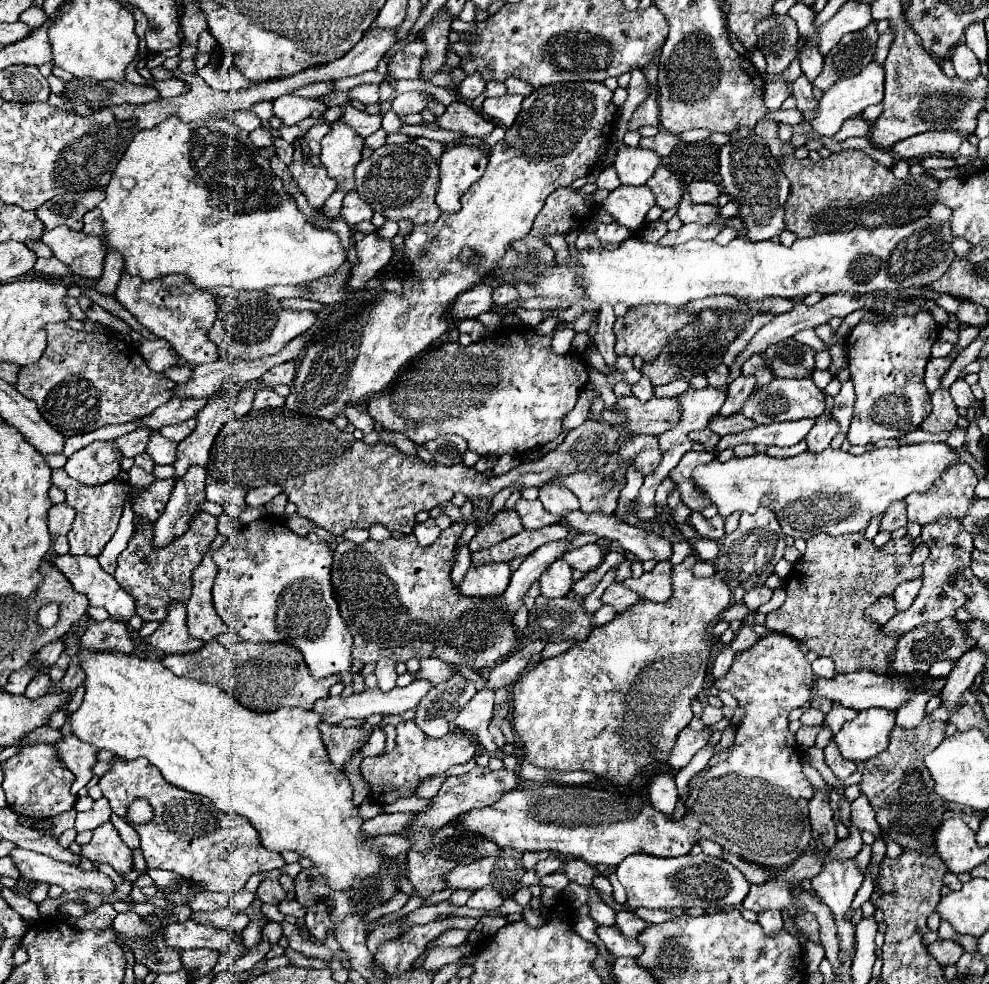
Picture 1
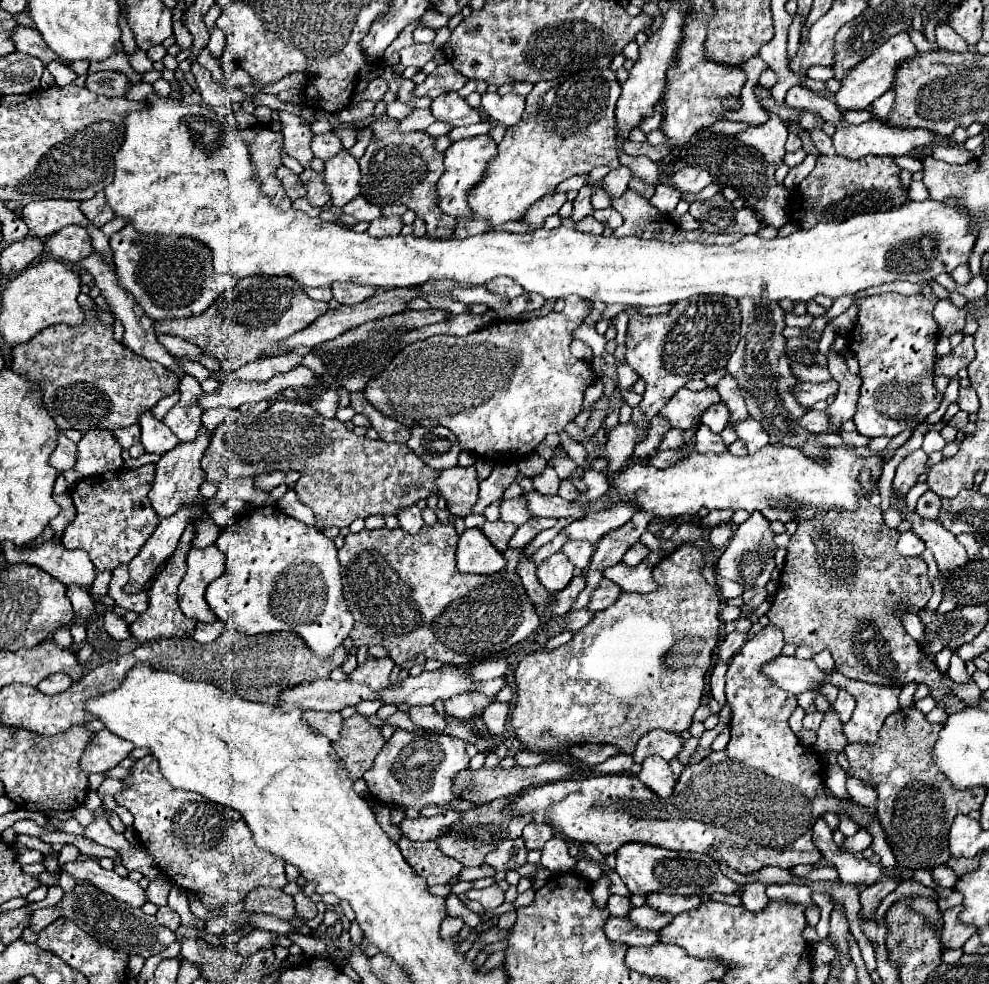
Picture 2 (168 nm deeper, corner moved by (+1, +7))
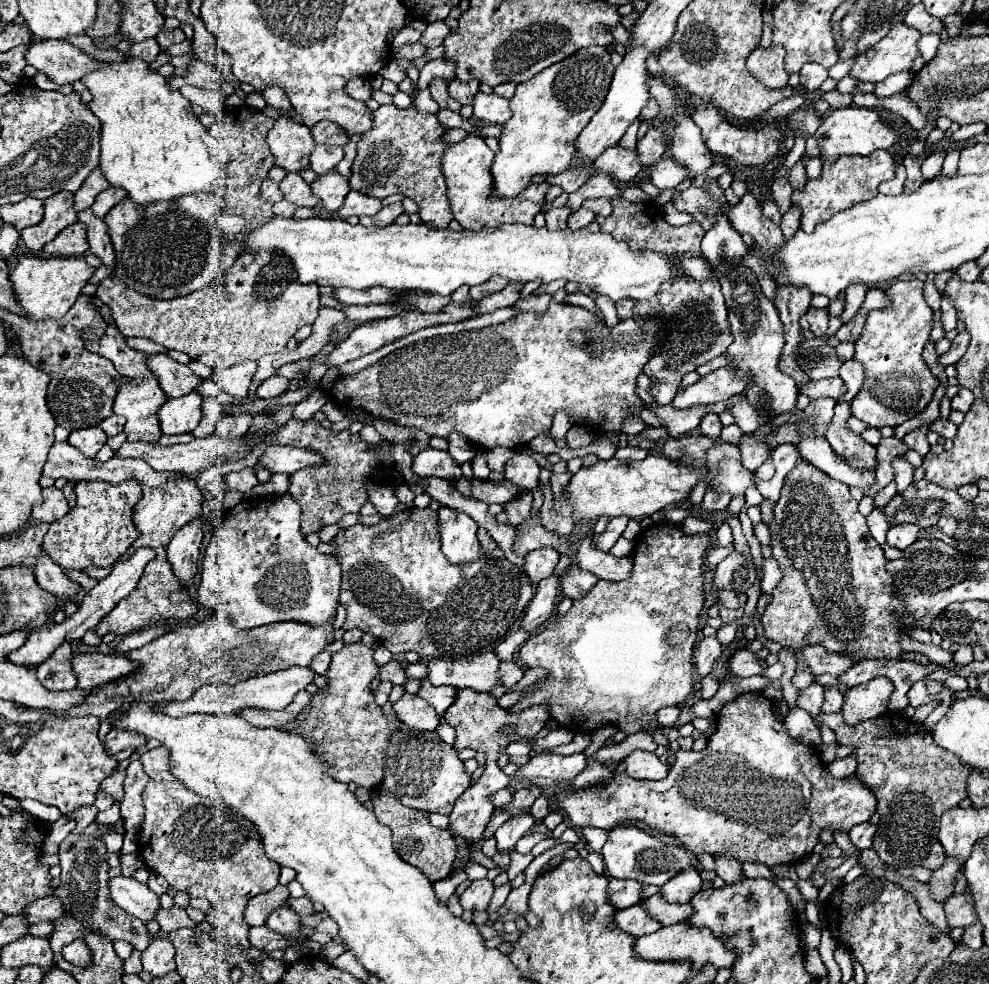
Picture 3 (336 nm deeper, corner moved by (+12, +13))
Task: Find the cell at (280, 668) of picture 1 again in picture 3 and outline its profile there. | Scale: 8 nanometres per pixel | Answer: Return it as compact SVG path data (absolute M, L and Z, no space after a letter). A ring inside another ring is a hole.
M214 615L208 621L202 621L194 627L182 627L172 633L166 633L160 639L150 641L148 645L124 653L124 657L136 663L136 669L112 683L92 689L92 693L78 705L68 711L56 711L48 707L34 709L38 713L52 713L58 717L84 717L96 715L100 719L108 717L114 707L124 699L144 699L144 701L162 701L162 699L188 699L202 685L226 683L236 685L256 675L268 675L282 671L294 665L308 667L312 659L324 651L334 641L334 627L304 627L302 623L274 623L262 625L258 629L236 629L228 617Z

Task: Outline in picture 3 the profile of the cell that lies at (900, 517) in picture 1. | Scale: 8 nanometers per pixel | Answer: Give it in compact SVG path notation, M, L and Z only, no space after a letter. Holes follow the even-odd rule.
M922 425L922 427L914 429L912 433L908 433L902 441L908 445L908 449L918 451L920 455L926 455L930 451L930 445L926 441L926 433L928 433L928 425Z

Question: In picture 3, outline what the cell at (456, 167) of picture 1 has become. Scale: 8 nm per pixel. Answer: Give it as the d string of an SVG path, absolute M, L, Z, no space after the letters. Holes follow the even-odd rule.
M468 135L458 143L450 143L444 157L442 157L442 173L446 177L446 195L454 213L454 219L464 227L464 229L482 229L486 227L498 227L504 223L524 223L532 225L534 215L542 211L544 207L544 195L550 189L550 183L532 183L526 191L522 191L516 199L498 199L492 197L492 175L490 175L490 165L492 165L494 153L492 149L484 143L482 137L478 135Z

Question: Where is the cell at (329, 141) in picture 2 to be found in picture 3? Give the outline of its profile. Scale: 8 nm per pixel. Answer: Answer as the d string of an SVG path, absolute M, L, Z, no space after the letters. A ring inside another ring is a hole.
M328 143L316 145L314 151L312 151L312 155L310 155L310 167L312 167L318 175L322 175L322 173L332 171L342 157L344 157L342 147L328 145Z

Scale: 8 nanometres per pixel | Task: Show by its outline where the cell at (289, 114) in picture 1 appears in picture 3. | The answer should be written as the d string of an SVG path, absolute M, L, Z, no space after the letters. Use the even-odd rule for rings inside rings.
M278 117L274 127L268 131L268 145L276 157L276 165L288 173L298 173L308 167L308 155L316 143L306 125L288 117Z

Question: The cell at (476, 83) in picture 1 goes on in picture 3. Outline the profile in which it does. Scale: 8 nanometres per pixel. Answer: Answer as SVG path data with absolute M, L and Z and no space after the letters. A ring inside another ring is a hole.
M454 79L448 85L448 93L450 93L452 99L460 101L462 105L472 105L472 99L478 93L478 87L480 87L480 81L478 79L472 79L468 83L462 83L462 81Z

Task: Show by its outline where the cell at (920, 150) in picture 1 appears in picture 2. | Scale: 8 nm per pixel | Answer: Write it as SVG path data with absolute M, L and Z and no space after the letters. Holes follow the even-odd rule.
M841 119L835 121L835 135L833 135L833 145L837 149L837 155L849 157L849 159L861 159L867 155L907 155L909 151L927 145L933 141L933 133L927 129L901 129L901 127L891 127L889 123L881 121L881 119L869 119L861 125L849 125Z

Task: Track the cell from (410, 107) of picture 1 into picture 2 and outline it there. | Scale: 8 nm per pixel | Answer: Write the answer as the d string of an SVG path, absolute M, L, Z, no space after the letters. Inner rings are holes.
M443 63L431 75L427 75L427 79L421 85L415 85L413 93L417 97L427 97L429 95L431 99L435 99L441 93L459 91L465 83L467 83L467 77L457 73L449 63Z

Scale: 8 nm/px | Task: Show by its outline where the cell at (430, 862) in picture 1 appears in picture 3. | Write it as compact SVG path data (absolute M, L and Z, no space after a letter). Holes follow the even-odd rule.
M378 789L376 799L372 795L372 803L374 803L374 813L376 813L378 821L392 829L394 849L400 855L400 859L418 867L424 875L428 875L428 879L432 883L440 881L452 873L452 861L456 857L456 843L454 843L454 837L448 829L438 829L438 827L430 825L424 811L404 807L390 791Z

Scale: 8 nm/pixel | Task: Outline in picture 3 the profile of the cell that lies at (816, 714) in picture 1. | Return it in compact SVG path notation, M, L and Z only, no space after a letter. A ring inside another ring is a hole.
M790 709L788 717L784 719L784 725L786 725L788 733L796 741L812 745L812 747L820 747L822 745L820 731L818 731L816 723L812 721L812 717L804 709Z

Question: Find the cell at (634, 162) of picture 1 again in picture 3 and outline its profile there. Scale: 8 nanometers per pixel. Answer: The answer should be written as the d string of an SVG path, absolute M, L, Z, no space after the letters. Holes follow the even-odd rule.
M594 173L590 175L590 179L574 193L570 193L568 197L568 207L572 211L578 211L580 205L586 201L586 199L600 199L600 197L608 197L612 199L614 195L618 195L618 187L616 183L612 181L610 175L604 175L604 173Z

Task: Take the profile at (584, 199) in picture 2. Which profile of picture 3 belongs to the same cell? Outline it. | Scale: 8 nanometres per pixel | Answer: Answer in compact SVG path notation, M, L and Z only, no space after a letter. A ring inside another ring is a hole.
M566 205L562 207L552 207L546 211L546 227L548 229L566 229L566 219L572 213L572 209L568 209Z

